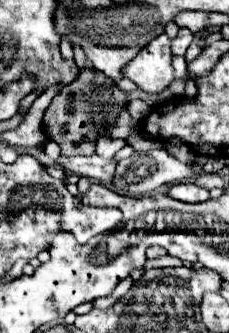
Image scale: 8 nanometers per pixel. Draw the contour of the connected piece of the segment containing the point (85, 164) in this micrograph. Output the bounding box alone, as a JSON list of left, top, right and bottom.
[57,155,115,185]

